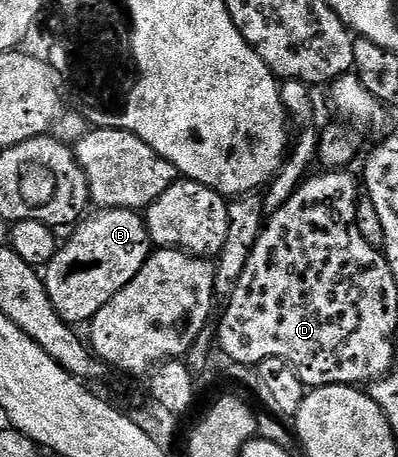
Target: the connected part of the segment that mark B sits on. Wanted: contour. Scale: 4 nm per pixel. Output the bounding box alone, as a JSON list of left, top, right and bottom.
[42,209,154,327]

